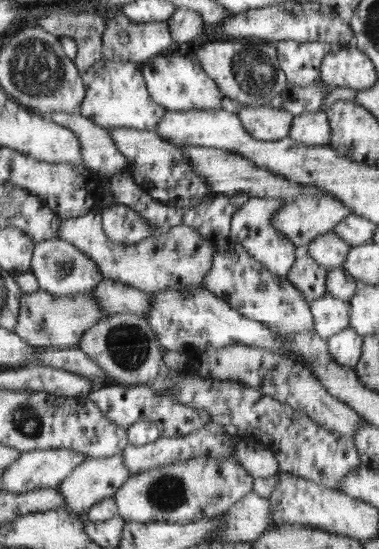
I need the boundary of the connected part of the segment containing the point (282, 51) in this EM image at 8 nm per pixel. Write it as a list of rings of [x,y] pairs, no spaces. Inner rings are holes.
[[[278,42],[276,44],[278,63],[281,65],[289,85],[306,87],[321,77],[324,58],[333,54],[341,46],[322,42],[294,43]]]

